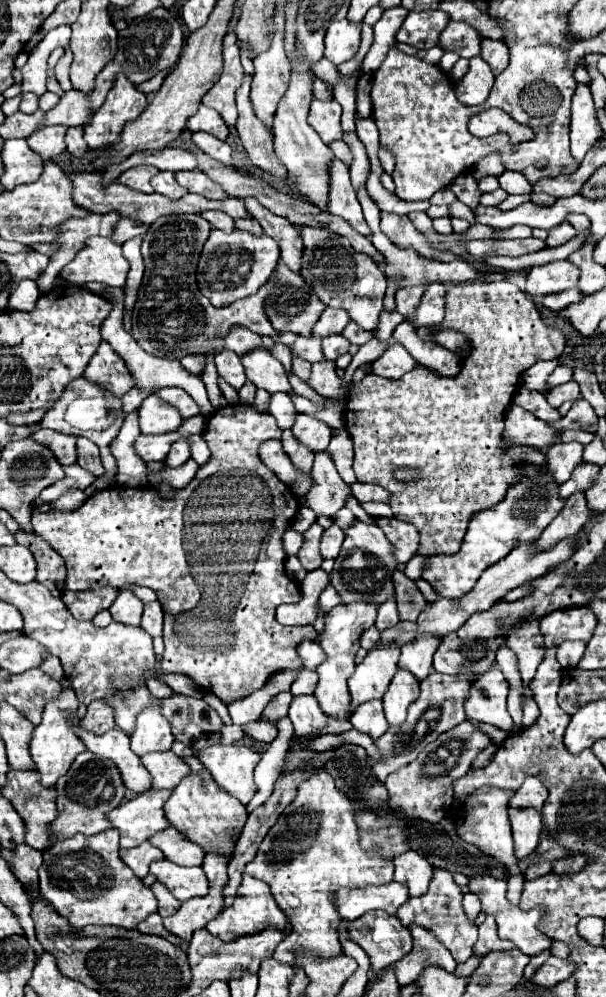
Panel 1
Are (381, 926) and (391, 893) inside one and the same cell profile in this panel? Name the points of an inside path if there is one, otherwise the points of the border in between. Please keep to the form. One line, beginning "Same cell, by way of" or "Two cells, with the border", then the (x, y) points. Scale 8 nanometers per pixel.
Two cells, with the border (350, 922), (362, 917), (365, 913), (376, 912), (376, 910), (385, 912), (386, 916), (395, 916)

